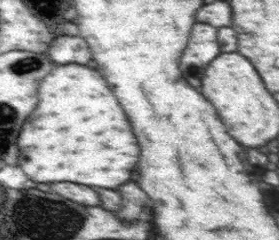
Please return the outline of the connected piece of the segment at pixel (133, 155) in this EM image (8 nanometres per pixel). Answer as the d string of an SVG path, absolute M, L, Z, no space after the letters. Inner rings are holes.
M78 63L54 65L40 83L38 95L40 103L18 137L20 157L26 157L20 159L20 167L32 181L72 181L104 189L118 189L130 181L140 147L102 74Z

